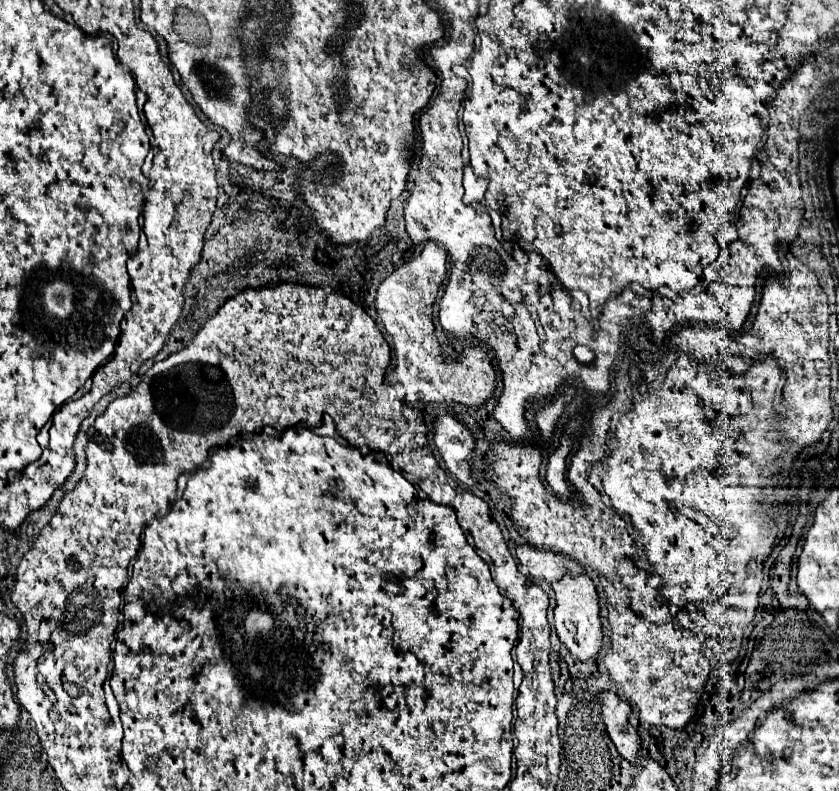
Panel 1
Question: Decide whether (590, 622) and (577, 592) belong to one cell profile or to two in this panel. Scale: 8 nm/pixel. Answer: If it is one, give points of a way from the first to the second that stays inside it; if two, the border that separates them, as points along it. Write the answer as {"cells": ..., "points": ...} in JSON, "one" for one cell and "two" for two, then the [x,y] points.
{"cells":"one","points":[[592,620]]}

